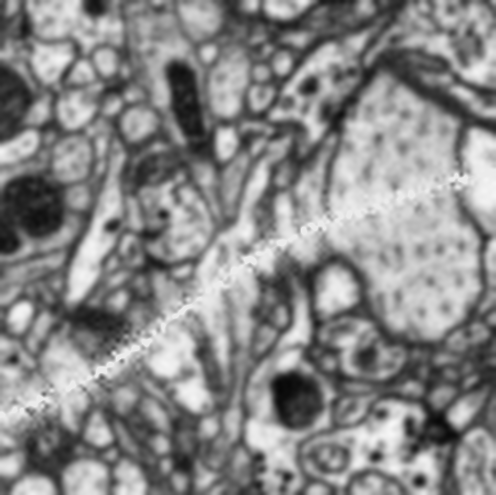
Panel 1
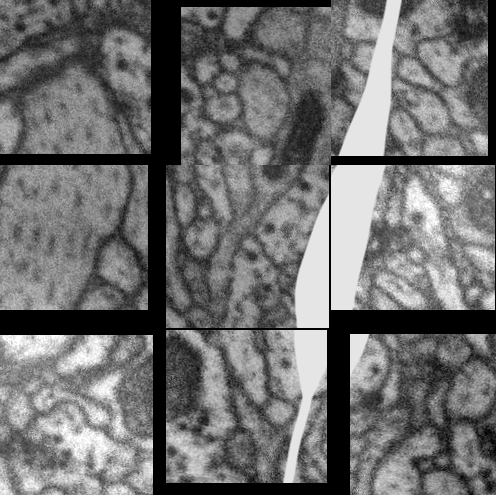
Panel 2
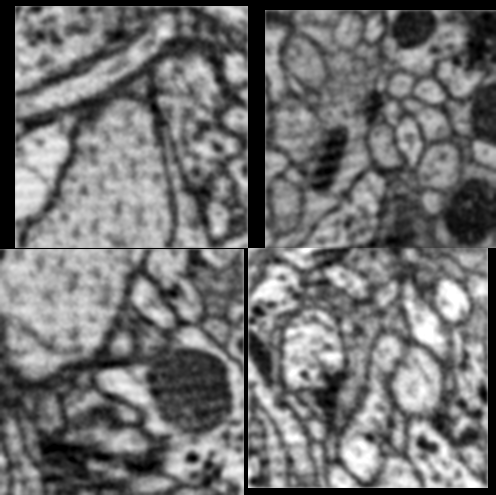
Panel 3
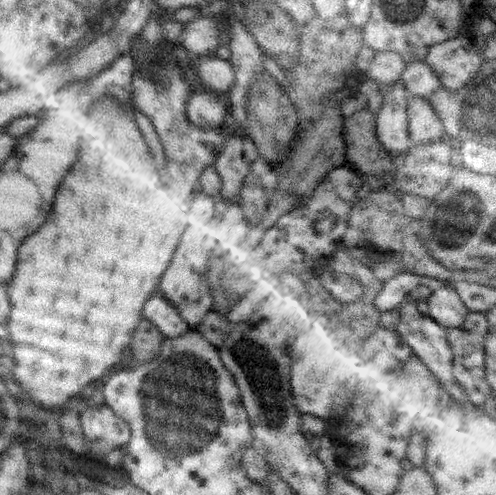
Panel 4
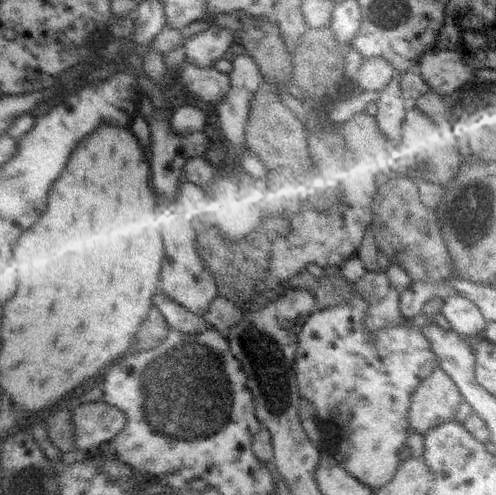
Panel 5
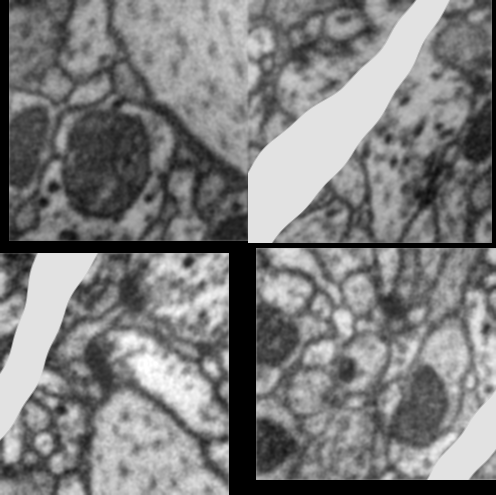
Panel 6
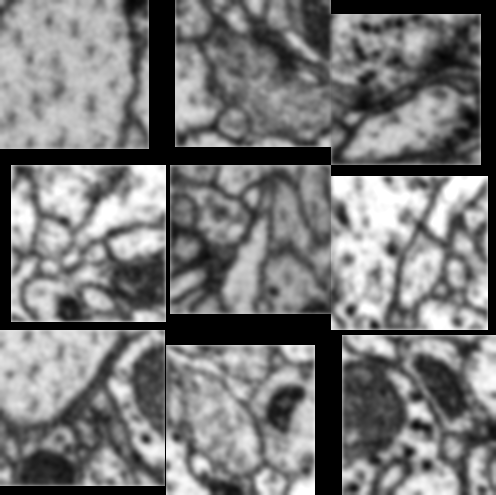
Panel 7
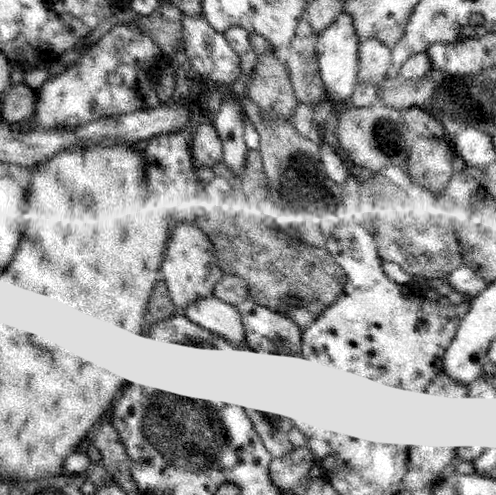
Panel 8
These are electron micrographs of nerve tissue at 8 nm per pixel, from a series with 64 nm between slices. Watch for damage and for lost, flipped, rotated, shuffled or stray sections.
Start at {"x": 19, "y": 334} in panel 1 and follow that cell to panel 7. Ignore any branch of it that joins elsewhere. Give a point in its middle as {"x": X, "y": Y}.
{"x": 270, "y": 485}

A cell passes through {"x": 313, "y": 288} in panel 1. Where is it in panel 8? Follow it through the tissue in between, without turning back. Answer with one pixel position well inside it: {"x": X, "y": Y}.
{"x": 214, "y": 314}

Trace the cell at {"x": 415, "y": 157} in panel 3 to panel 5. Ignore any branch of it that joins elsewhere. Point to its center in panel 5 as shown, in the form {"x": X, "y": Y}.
{"x": 392, "y": 107}

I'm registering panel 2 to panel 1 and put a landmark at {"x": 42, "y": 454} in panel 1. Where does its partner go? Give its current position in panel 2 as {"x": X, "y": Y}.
{"x": 490, "y": 466}

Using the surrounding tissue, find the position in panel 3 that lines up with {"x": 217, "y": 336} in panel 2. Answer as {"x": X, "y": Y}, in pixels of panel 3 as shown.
{"x": 238, "y": 350}

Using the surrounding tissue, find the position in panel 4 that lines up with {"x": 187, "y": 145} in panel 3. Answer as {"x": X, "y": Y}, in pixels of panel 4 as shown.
{"x": 176, "y": 144}

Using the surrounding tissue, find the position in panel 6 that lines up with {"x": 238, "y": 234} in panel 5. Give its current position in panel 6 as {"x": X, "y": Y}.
{"x": 17, "y": 483}

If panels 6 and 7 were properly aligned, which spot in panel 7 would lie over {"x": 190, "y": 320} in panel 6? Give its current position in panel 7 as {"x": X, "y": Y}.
{"x": 378, "y": 84}

